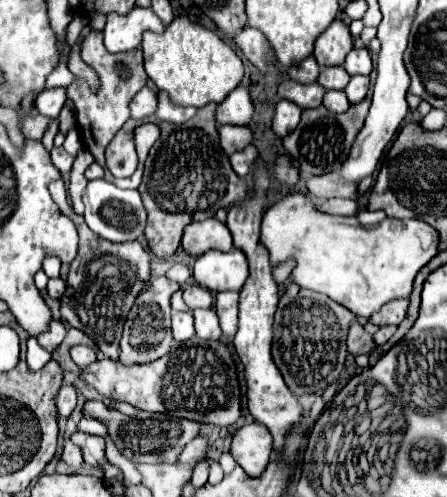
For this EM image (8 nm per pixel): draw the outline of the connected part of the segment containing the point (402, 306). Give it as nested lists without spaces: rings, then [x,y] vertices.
[[[391,300],[387,304],[383,304],[383,308],[379,312],[375,312],[369,320],[377,326],[387,326],[387,324],[401,324],[405,314],[407,314],[407,306],[409,300]]]

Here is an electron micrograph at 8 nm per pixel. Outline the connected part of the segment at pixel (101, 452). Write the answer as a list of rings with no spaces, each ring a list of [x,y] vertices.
[[[75,432],[71,436],[71,442],[81,448],[83,460],[85,460],[85,464],[89,468],[101,468],[107,478],[120,477],[124,479],[121,470],[105,458],[105,440],[101,436],[91,436],[91,434],[83,434],[83,432]]]

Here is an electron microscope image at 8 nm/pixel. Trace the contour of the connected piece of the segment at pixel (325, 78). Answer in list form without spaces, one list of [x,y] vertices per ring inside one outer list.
[[[331,66],[331,68],[321,68],[317,82],[327,90],[345,90],[349,78],[351,76],[345,72],[343,66]]]

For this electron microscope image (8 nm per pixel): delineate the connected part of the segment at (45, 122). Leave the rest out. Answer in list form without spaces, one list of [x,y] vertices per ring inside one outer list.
[[[41,114],[33,116],[33,118],[23,118],[21,120],[21,132],[29,140],[41,140],[49,128],[49,122],[51,122],[51,118],[45,118]]]

